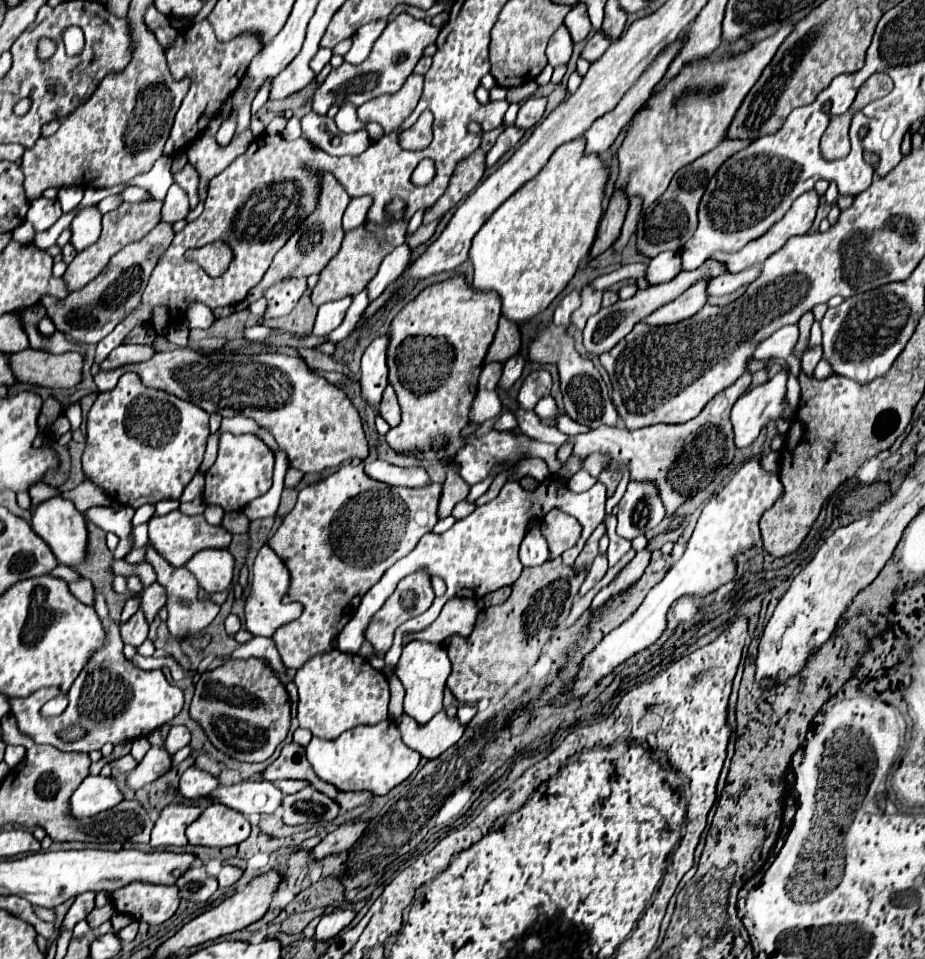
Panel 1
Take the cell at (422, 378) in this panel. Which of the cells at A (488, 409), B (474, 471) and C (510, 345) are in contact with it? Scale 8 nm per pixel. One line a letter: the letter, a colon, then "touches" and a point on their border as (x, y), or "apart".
A: touches (470, 404)
B: touches (456, 453)
C: touches (493, 338)

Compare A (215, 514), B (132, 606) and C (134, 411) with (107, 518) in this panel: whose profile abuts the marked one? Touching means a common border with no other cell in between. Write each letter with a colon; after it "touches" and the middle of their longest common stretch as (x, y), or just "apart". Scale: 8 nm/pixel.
A: apart
B: apart
C: touches (128, 506)

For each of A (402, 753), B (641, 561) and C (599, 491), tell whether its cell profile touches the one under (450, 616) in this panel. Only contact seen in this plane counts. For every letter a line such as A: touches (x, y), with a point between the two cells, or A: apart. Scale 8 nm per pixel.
A: apart
B: apart
C: touches (446, 602)

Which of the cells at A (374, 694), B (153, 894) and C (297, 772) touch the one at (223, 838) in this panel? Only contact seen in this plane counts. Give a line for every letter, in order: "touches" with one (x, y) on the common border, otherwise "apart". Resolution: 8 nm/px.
A: apart
B: apart
C: apart

